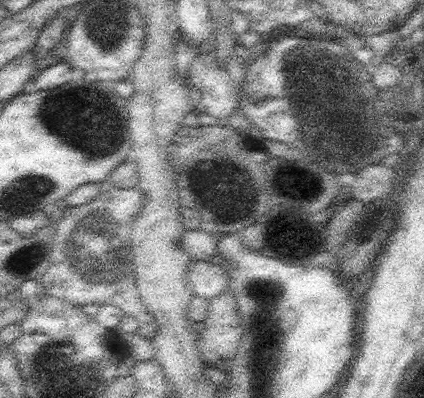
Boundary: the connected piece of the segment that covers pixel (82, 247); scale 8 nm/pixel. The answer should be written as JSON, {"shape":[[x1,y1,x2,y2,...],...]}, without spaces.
{"shape":[[110,186,107,192,101,191,87,204,64,209,64,214,58,218,55,239,50,247,49,269,45,272,40,282,44,292,62,300,67,300,71,305,83,307,84,305,111,305,121,308,124,314,133,316,139,324,138,334,146,339,157,336,159,326,153,312,146,308,136,288,133,256,130,248,132,228,134,221,146,205,146,192,139,186,133,188,115,188]]}

